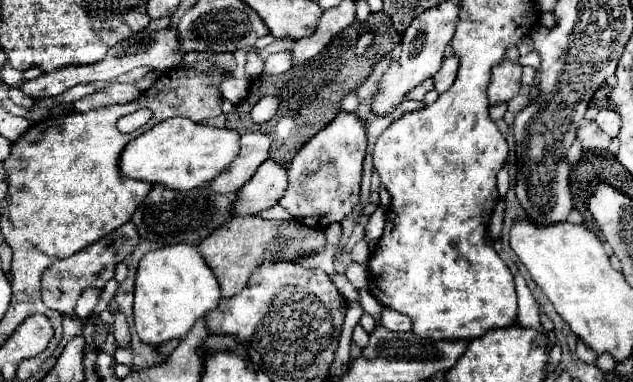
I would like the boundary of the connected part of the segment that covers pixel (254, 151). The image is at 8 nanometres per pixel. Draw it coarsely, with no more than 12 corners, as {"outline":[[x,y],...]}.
{"outline":[[243,134],[239,156],[207,186],[239,190],[269,158],[269,134]]}

